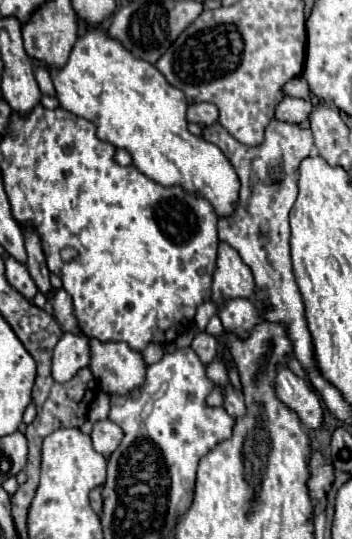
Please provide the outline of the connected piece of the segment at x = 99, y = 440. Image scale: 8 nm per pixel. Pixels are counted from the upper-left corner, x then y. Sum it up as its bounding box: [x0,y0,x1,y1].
[92,420,122,456]

